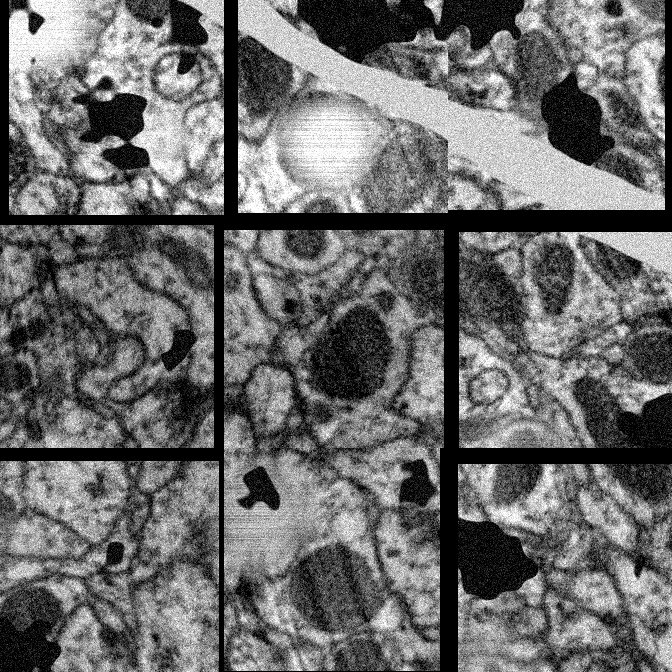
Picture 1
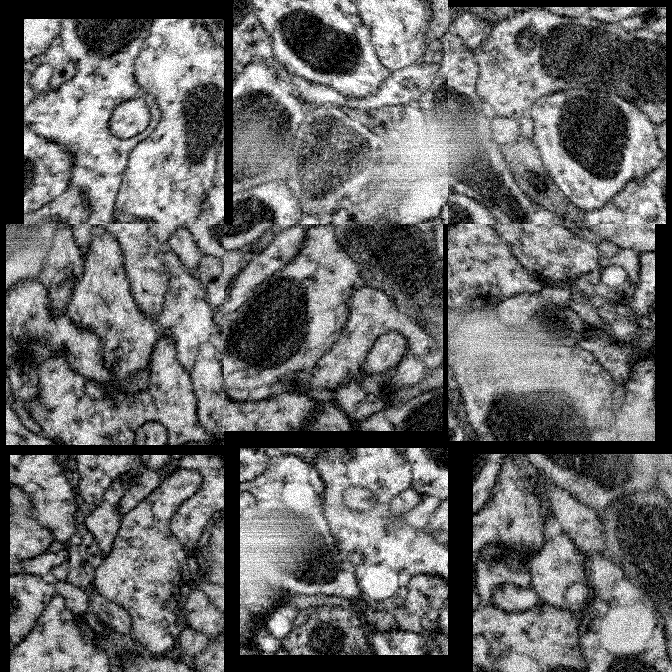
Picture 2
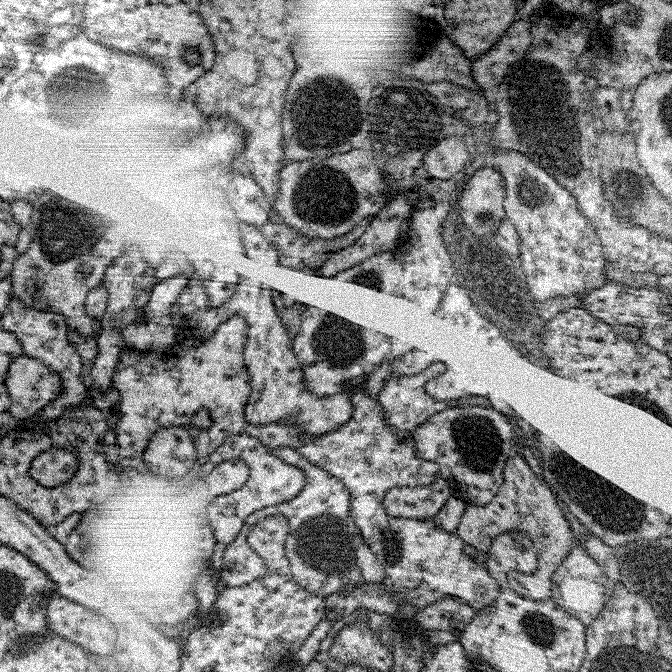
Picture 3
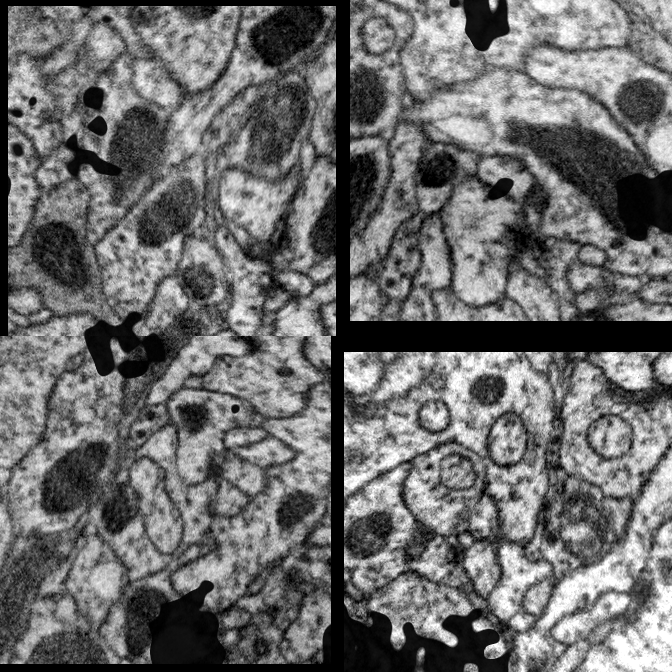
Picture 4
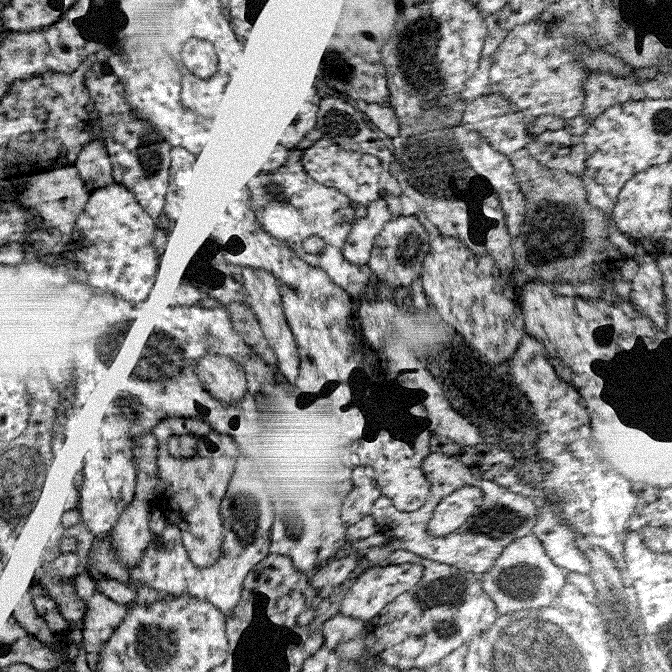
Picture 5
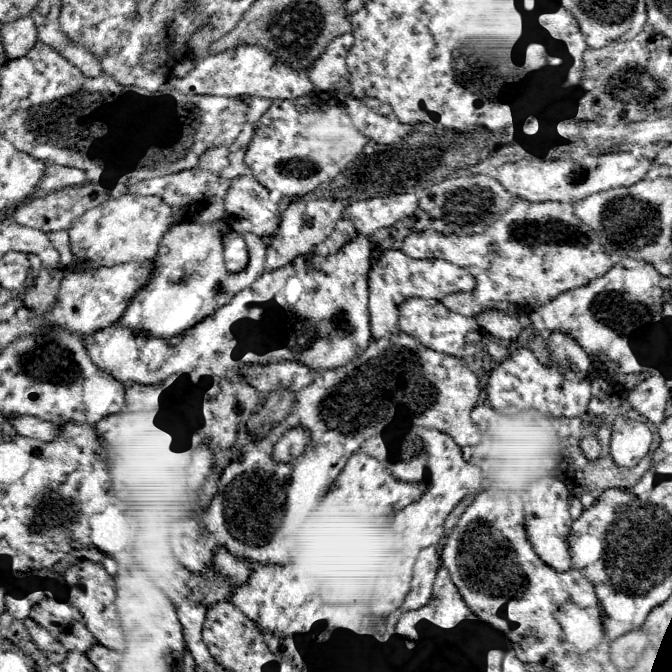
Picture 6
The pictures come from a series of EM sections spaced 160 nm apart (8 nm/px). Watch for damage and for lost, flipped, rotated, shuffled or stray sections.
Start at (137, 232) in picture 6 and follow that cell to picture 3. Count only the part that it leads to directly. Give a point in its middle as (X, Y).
(442, 161)

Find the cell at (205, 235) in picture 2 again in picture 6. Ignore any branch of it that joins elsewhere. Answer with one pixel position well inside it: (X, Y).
(189, 284)

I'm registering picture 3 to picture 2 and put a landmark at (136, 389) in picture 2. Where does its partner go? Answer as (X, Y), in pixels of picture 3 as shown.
(198, 368)

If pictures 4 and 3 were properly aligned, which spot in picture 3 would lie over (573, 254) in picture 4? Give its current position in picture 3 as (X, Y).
(109, 291)

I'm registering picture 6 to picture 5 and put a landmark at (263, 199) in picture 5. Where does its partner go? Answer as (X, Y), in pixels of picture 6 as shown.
(141, 318)

